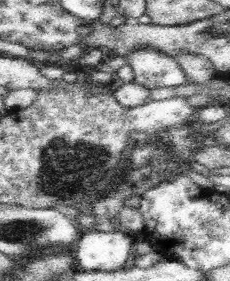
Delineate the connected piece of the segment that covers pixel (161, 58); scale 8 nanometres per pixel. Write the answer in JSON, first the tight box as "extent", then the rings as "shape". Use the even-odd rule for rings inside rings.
{"extent":[125,46,191,90],"shape":[[[141,46],[125,56],[135,73],[134,83],[147,90],[191,83],[177,60],[151,46]]]}

